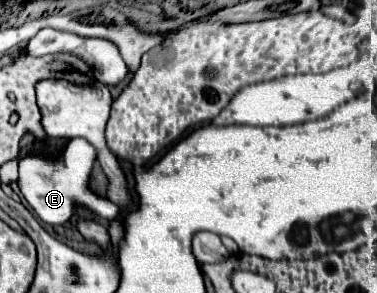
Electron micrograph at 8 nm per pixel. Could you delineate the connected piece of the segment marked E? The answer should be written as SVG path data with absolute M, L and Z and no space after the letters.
M71 138L63 152L57 158L49 158L43 154L31 154L19 160L19 190L23 198L29 202L33 212L51 226L65 224L73 216L77 208L87 208L103 220L113 220L119 216L119 208L89 190L89 174L97 152L83 138Z

